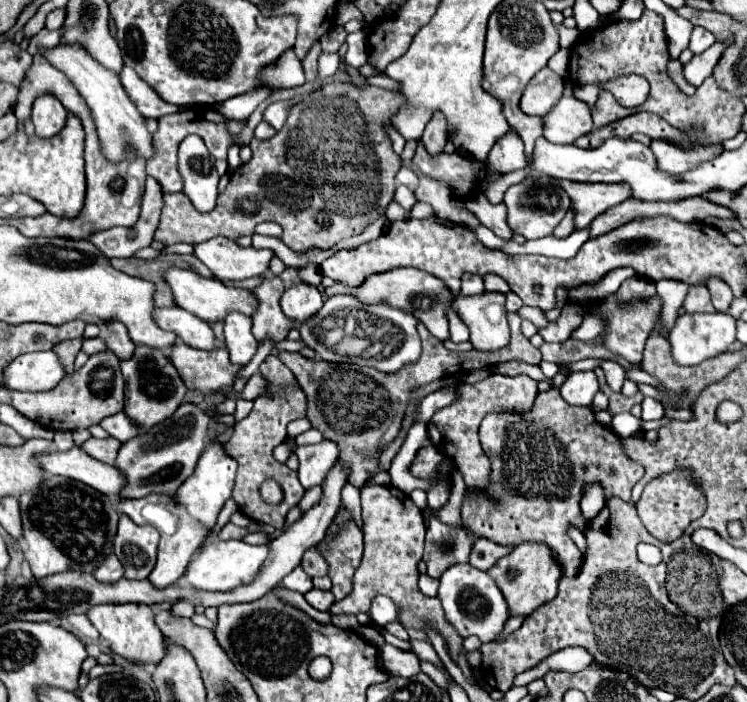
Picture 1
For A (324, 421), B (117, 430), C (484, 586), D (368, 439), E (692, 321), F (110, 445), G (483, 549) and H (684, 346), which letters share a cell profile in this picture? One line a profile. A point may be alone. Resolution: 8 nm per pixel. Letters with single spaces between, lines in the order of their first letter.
A D
B
C
E H
F
G

